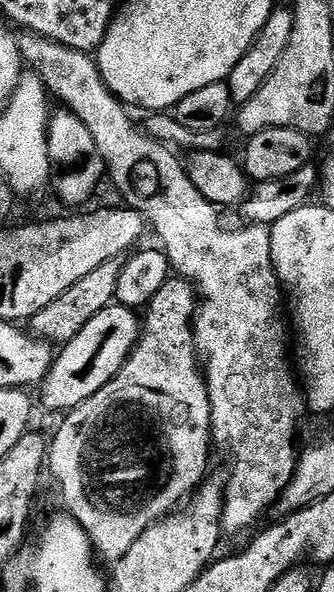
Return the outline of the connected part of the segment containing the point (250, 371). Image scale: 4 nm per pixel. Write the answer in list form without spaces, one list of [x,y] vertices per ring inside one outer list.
[[[25,31],[17,34],[18,50],[22,53],[23,62],[27,66],[30,65],[33,72],[42,80],[42,84],[46,86],[51,98],[59,97],[61,104],[70,112],[75,113],[84,127],[88,127],[88,131],[92,134],[92,140],[96,143],[96,151],[100,151],[100,155],[106,164],[106,172],[109,180],[114,180],[116,188],[122,192],[122,197],[127,206],[136,211],[140,211],[147,222],[158,232],[161,248],[166,254],[166,258],[170,261],[170,268],[179,277],[185,277],[191,285],[194,286],[199,298],[200,304],[197,313],[194,315],[194,346],[198,349],[198,356],[201,364],[204,366],[204,376],[206,378],[206,386],[208,387],[208,395],[210,396],[210,436],[213,444],[218,445],[224,452],[230,456],[230,477],[225,478],[226,482],[226,498],[224,499],[224,507],[222,508],[222,527],[227,534],[242,533],[245,529],[253,530],[258,520],[265,515],[269,509],[273,510],[278,504],[279,497],[288,487],[288,483],[298,470],[300,458],[300,448],[298,449],[298,420],[302,416],[307,416],[308,406],[304,396],[303,386],[300,384],[299,374],[296,372],[295,366],[292,364],[292,341],[286,338],[286,321],[288,325],[288,317],[282,314],[282,301],[284,302],[284,290],[278,281],[278,272],[272,263],[272,239],[270,238],[270,230],[265,225],[252,225],[249,223],[239,224],[239,229],[229,229],[222,222],[219,206],[213,205],[208,199],[204,199],[204,195],[200,195],[200,191],[196,191],[196,187],[192,187],[192,179],[186,173],[186,166],[183,158],[171,146],[161,145],[155,137],[150,136],[145,128],[140,127],[130,118],[131,110],[127,108],[121,99],[114,96],[114,92],[104,83],[104,79],[98,70],[98,62],[93,56],[84,51],[76,51],[72,47],[64,47],[60,43],[50,41],[47,37],[39,37],[36,33],[28,33]]]

